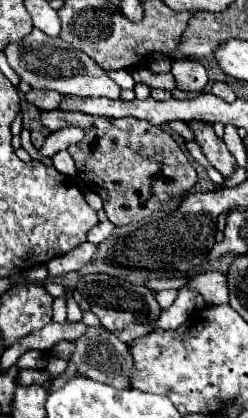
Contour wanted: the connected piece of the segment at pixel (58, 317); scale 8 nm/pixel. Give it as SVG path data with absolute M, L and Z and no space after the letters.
M64 297L54 299L52 310L52 321L57 323L64 323L66 321L66 299Z

